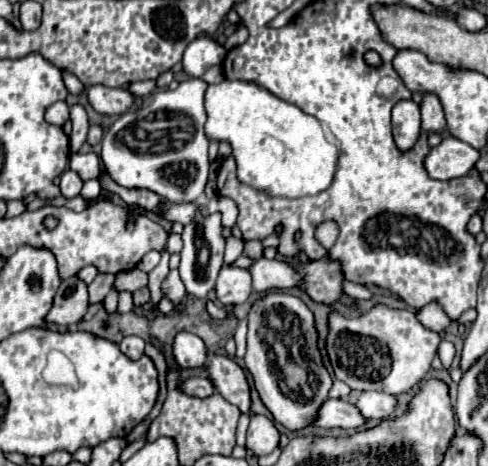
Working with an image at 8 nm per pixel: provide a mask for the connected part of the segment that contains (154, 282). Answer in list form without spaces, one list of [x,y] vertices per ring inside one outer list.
[[[163,251],[161,253],[161,261],[159,265],[149,273],[149,291],[151,291],[151,301],[159,303],[161,301],[161,281],[165,279],[165,275],[169,273],[169,253]]]

